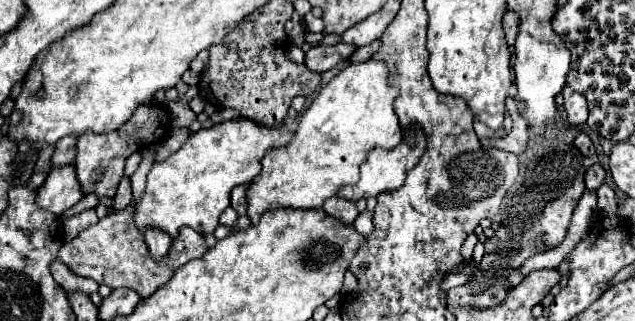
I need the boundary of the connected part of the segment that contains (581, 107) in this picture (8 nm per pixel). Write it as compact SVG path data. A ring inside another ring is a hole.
M569 86L563 88L563 108L567 112L567 120L573 124L573 126L579 126L579 124L585 124L587 120L587 102L585 102L585 96L583 94L577 94L575 90L569 90Z

